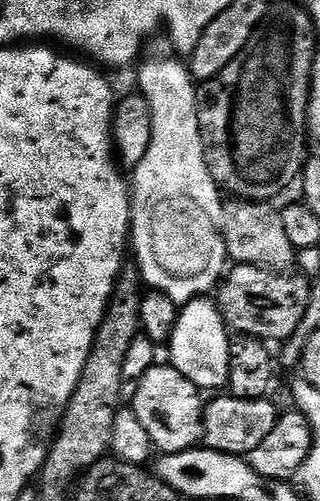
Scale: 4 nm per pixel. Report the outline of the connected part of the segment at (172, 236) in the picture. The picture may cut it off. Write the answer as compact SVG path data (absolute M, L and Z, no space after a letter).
M165 39L157 40L145 49L137 65L136 88L147 100L151 110L152 138L147 154L132 169L130 244L132 256L138 259L136 271L143 285L155 292L168 294L174 304L181 306L213 293L227 271L226 243L222 237L224 200L206 165L206 147L202 144L198 121L198 88L195 78L190 73L187 61L179 58L173 47Z

